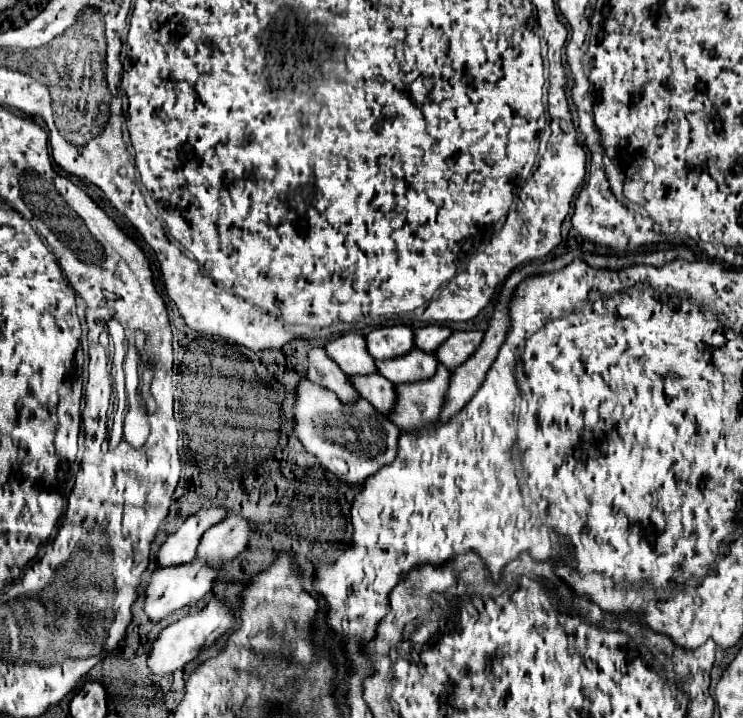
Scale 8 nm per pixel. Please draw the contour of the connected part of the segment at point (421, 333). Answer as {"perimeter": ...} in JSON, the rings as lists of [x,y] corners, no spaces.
{"perimeter":[[[426,325],[414,331],[414,345],[426,351],[436,351],[438,345],[446,341],[446,337],[452,335],[452,329],[440,327],[440,325]]]}

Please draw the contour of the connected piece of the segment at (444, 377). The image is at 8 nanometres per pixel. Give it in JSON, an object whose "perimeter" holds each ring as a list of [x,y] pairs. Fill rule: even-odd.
{"perimeter":[[[438,365],[434,377],[414,385],[398,385],[398,409],[390,413],[390,419],[402,431],[434,423],[446,403],[450,377],[452,371],[446,365]]]}

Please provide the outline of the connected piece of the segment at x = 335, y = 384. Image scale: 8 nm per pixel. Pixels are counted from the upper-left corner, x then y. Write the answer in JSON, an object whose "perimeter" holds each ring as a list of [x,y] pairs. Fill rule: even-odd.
{"perimeter":[[[322,347],[312,349],[308,353],[308,359],[310,359],[310,365],[308,365],[308,379],[310,381],[336,393],[340,401],[354,403],[356,399],[360,399],[358,391],[354,389],[354,385],[350,381],[350,375],[346,375],[340,369],[340,365],[326,355],[326,351]]]}

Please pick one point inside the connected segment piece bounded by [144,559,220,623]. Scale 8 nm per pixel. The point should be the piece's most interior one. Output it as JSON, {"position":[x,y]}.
{"position":[173,587]}

